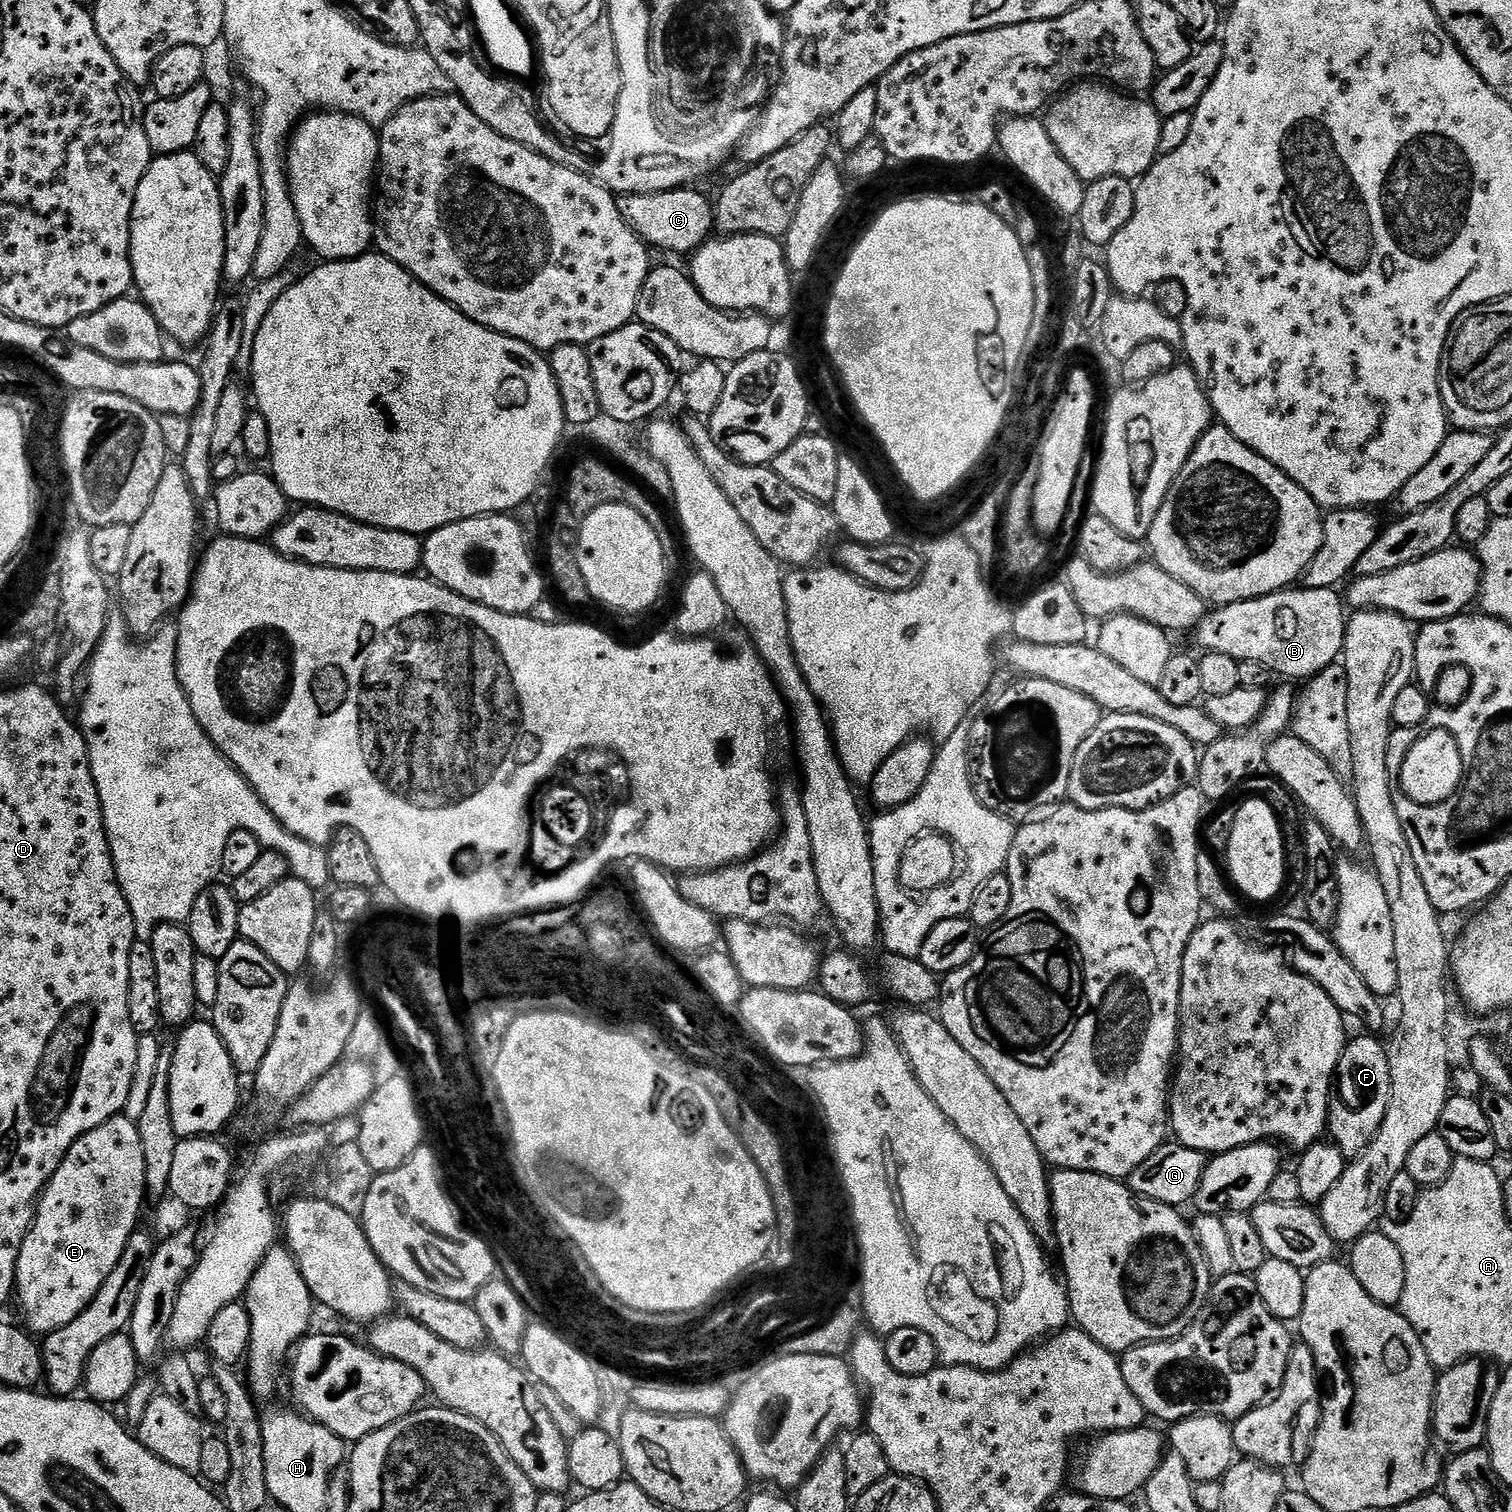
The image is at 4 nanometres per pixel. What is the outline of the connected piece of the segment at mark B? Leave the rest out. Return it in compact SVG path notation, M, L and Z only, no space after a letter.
M1293 586L1285 588L1283 592L1275 592L1269 596L1262 598L1254 598L1246 602L1238 602L1237 604L1225 604L1217 607L1215 610L1209 611L1201 620L1200 625L1194 630L1194 637L1201 644L1204 652L1217 652L1218 654L1230 654L1230 658L1235 660L1249 660L1250 662L1262 662L1262 666L1266 666L1277 677L1289 676L1292 680L1307 681L1309 678L1317 676L1322 670L1326 670L1331 664L1337 663L1341 659L1344 650L1344 631L1348 629L1348 620L1346 612L1344 616L1344 608L1346 609L1346 600L1343 595L1339 596L1336 588L1306 588L1303 586Z

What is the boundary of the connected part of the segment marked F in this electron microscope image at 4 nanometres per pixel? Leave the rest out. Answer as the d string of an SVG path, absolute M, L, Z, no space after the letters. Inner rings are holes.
M1356 1036L1344 1045L1344 1053L1336 1067L1336 1078L1332 1086L1332 1099L1328 1101L1328 1132L1331 1143L1337 1144L1346 1158L1355 1158L1370 1146L1386 1118L1386 1110L1392 1101L1390 1086L1390 1062L1385 1041L1372 1036Z

